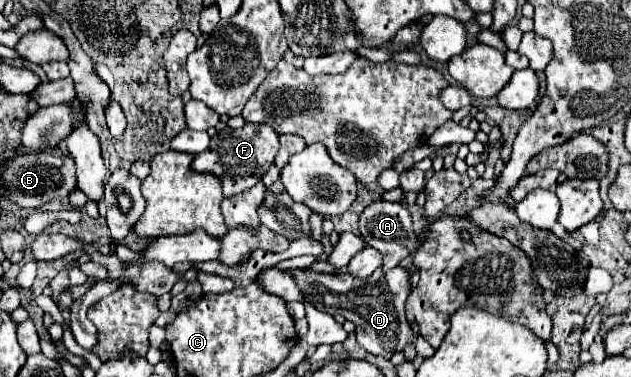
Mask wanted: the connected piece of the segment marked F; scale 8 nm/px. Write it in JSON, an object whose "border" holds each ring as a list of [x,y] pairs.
{"border":[[[245,123],[245,127],[241,129],[225,127],[223,131],[213,135],[211,145],[193,159],[191,169],[197,173],[215,175],[223,185],[223,195],[235,197],[249,191],[253,185],[257,185],[263,179],[277,151],[279,151],[279,135],[269,125]]]}

